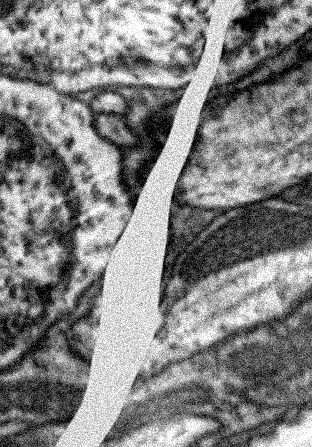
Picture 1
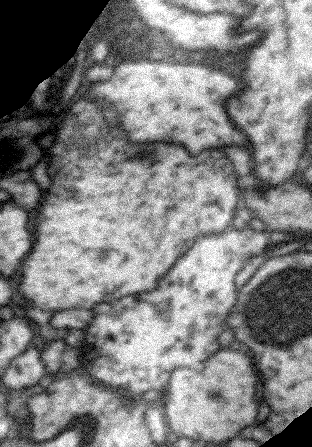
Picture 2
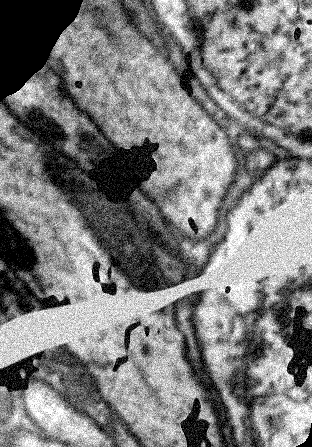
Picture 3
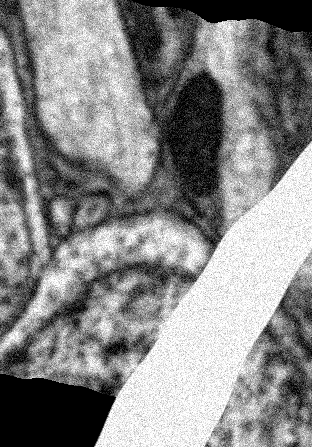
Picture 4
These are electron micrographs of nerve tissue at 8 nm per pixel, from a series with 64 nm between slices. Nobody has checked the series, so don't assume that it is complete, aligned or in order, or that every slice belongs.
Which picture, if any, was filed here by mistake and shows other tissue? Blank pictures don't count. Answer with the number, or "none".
2

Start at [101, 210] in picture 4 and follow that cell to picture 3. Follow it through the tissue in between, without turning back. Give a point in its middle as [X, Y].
[258, 162]

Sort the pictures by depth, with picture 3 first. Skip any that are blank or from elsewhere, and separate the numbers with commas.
3, 1, 4

